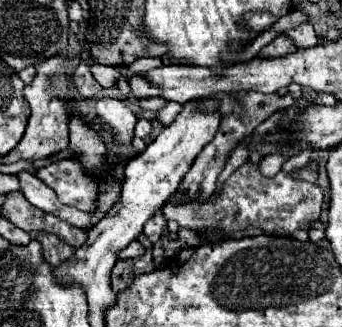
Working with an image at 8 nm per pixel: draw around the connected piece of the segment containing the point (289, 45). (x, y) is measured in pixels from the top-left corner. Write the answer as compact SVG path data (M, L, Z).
M282 33L278 35L272 43L268 43L262 51L260 51L260 57L284 57L288 53L296 53L296 47L294 43Z

